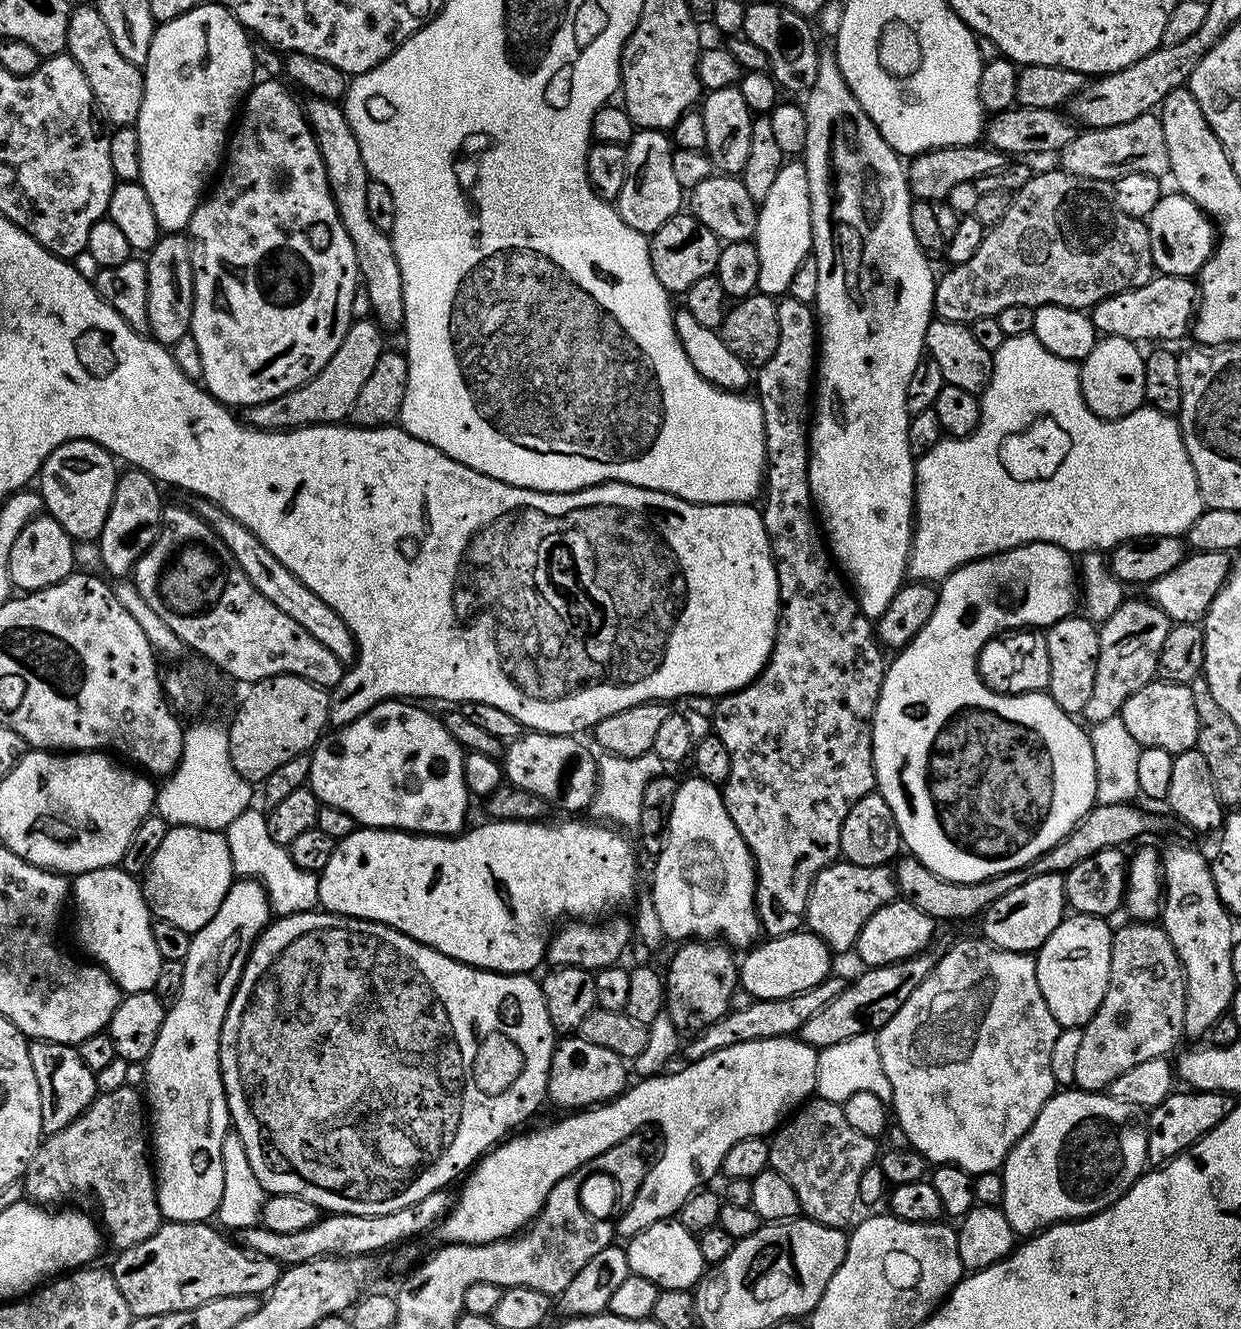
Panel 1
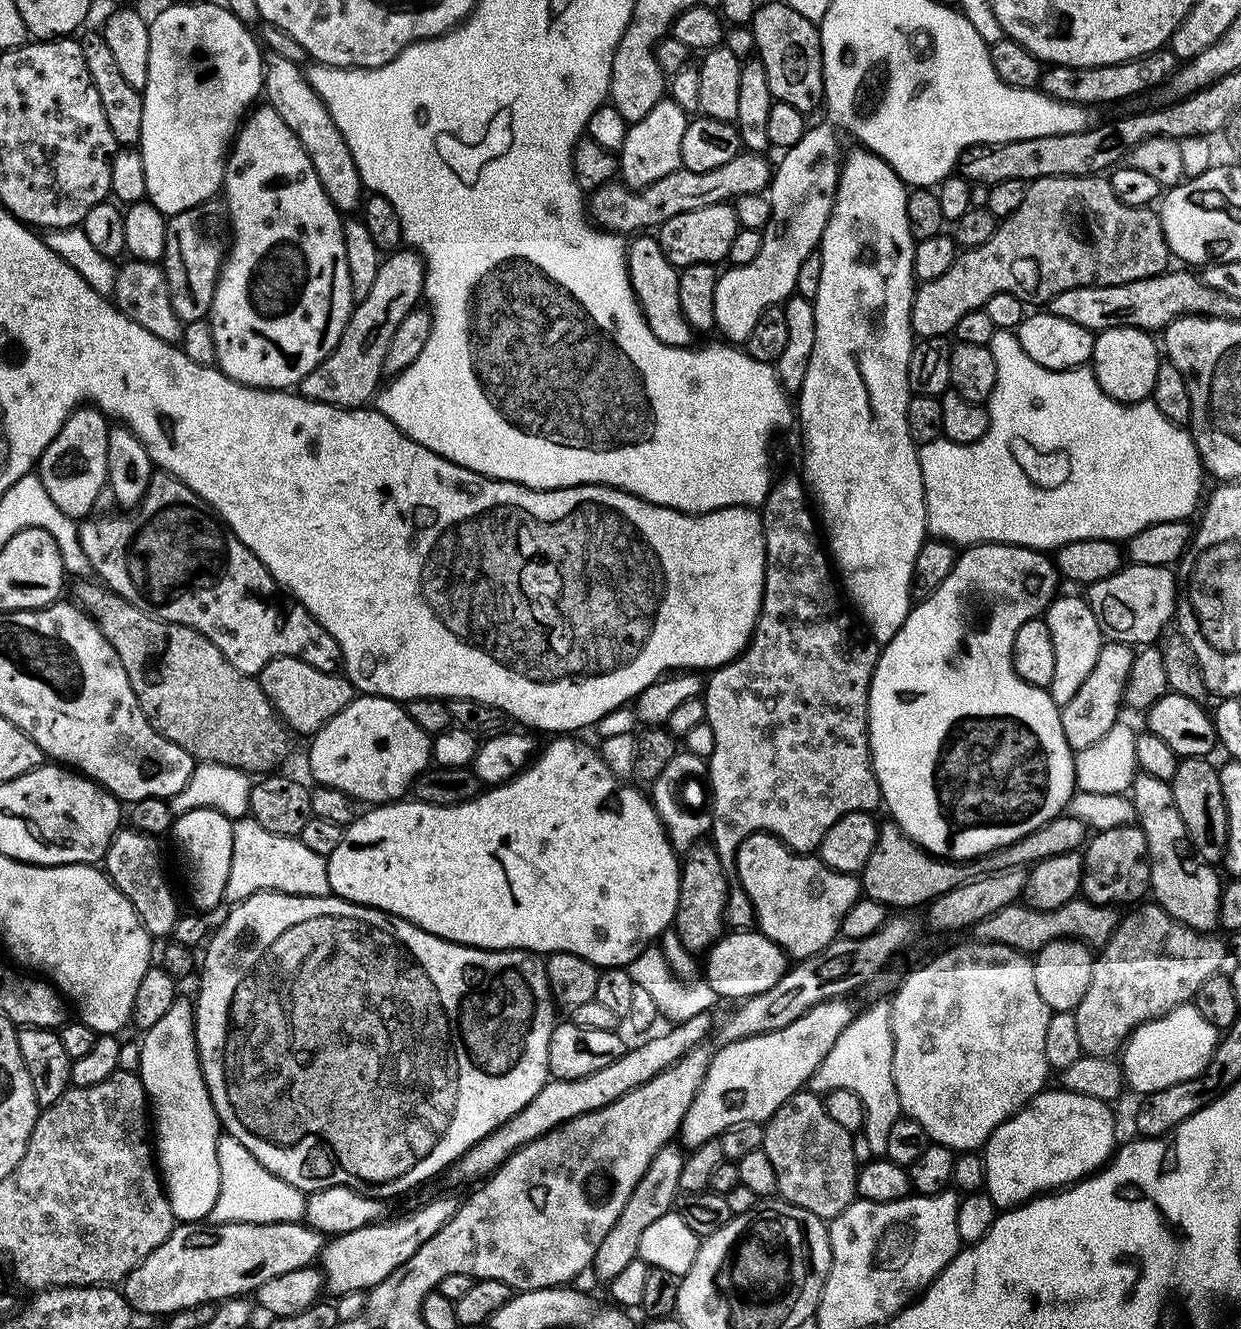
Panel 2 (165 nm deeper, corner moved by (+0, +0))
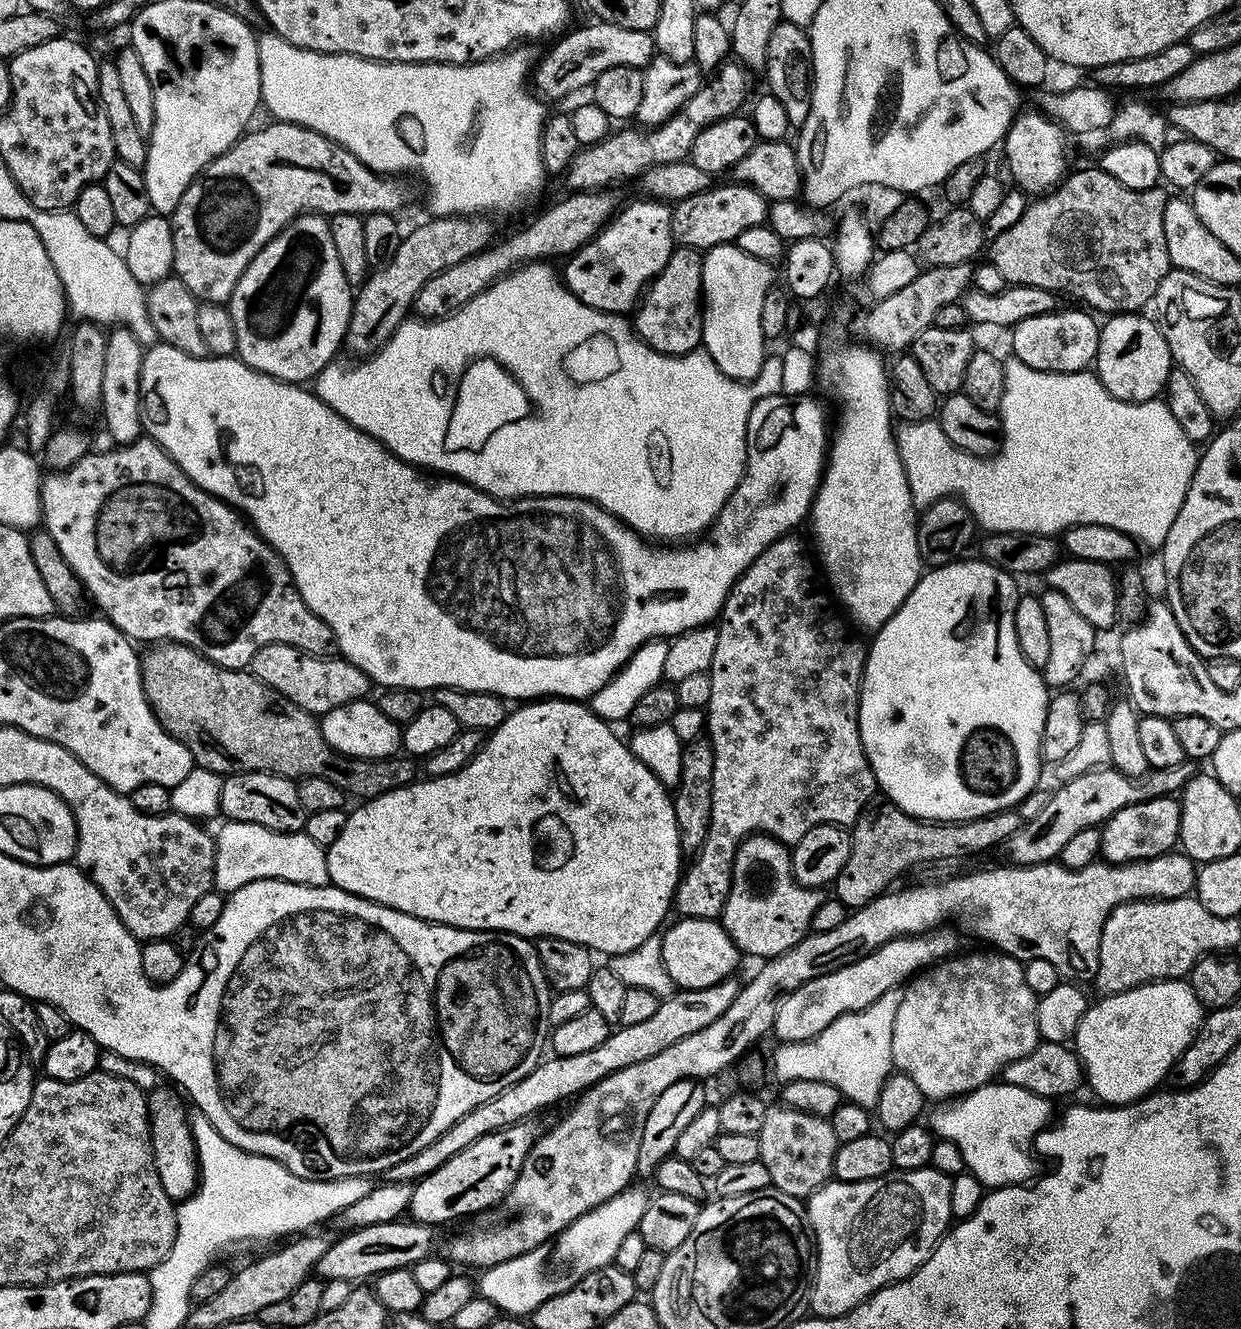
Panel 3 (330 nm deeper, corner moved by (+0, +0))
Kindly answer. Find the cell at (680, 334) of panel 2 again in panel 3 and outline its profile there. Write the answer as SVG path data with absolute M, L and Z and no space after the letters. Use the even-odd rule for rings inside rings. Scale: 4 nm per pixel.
M639 199L623 205L594 239L563 261L565 286L594 310L631 313L652 279L670 262L674 251L672 208L659 200Z

